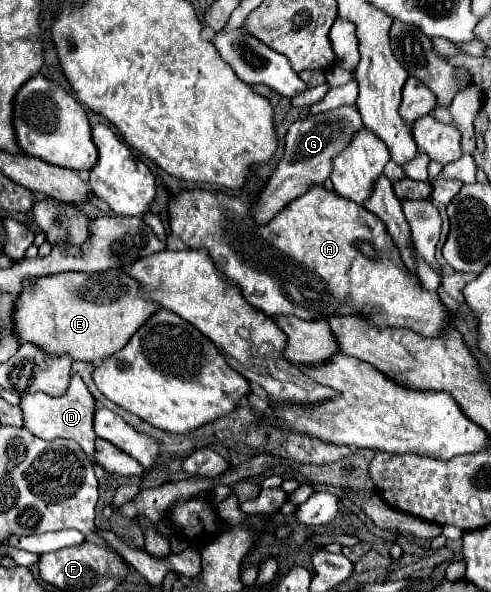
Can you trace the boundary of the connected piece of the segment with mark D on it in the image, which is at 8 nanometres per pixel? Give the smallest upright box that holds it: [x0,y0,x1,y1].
[21,376,95,456]

